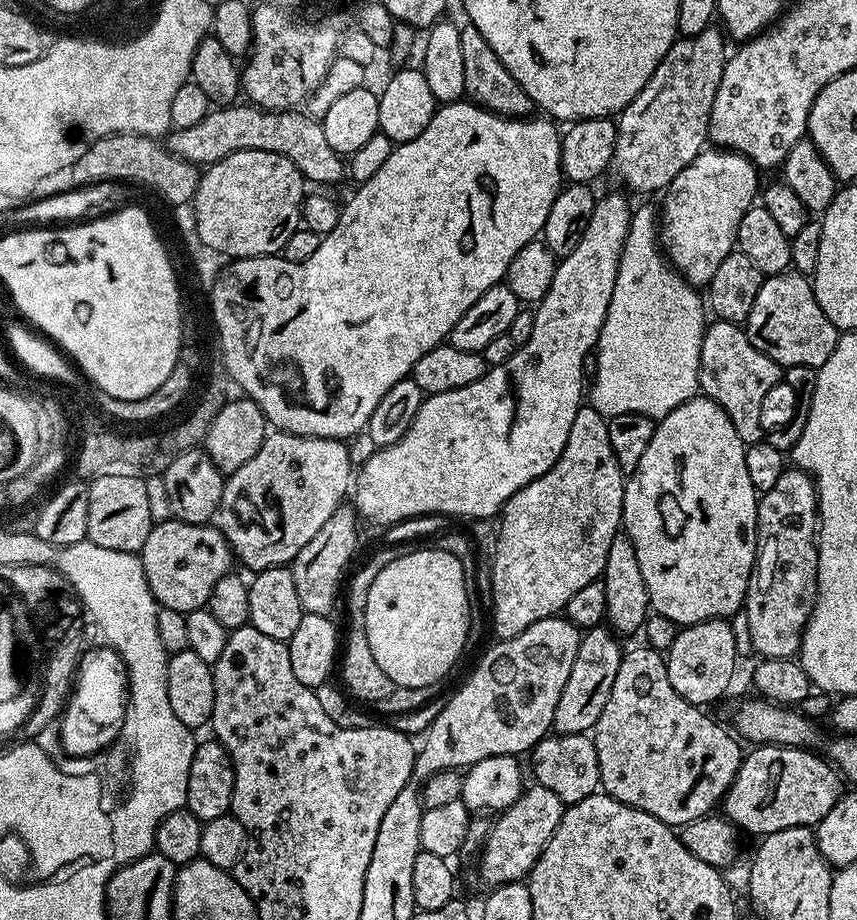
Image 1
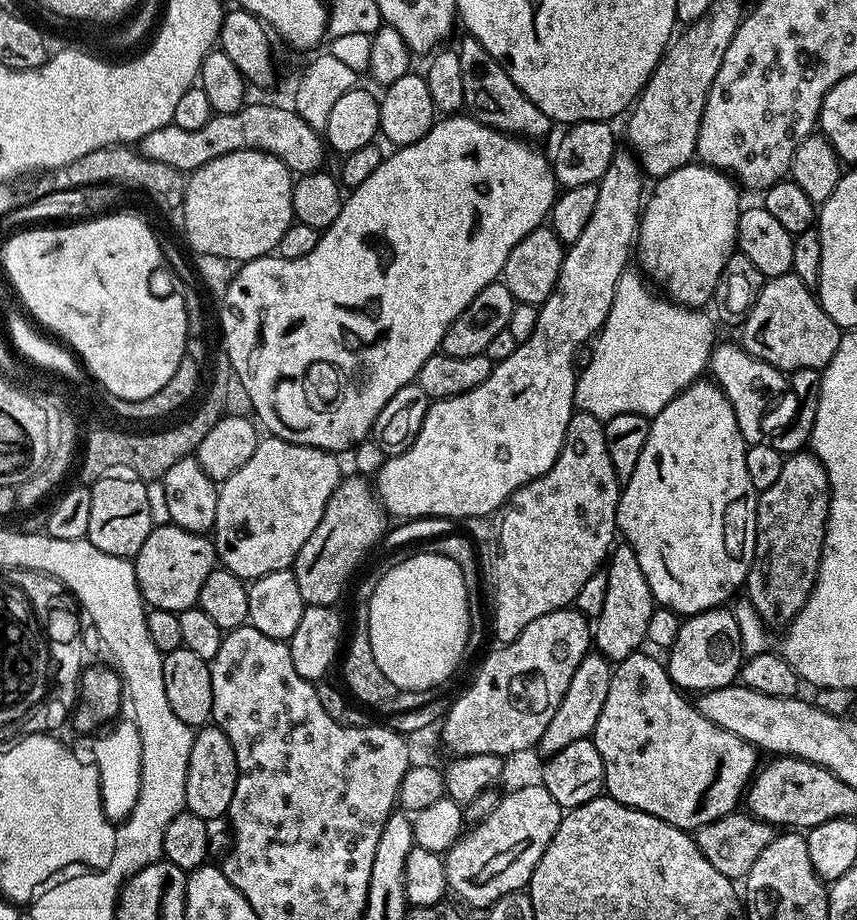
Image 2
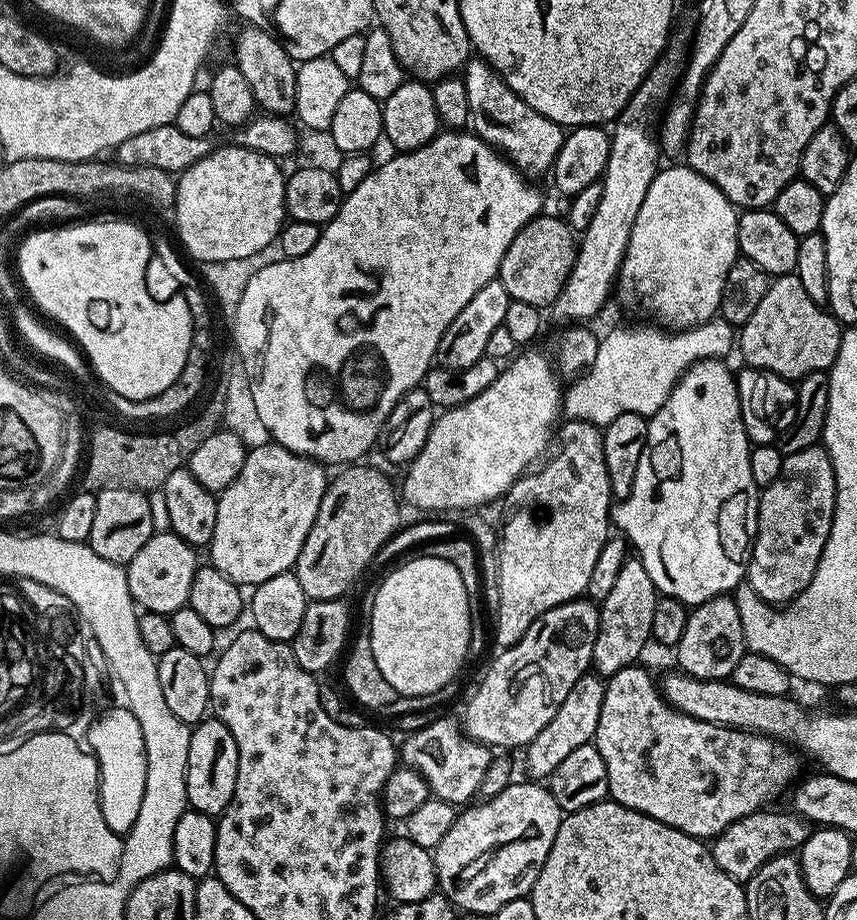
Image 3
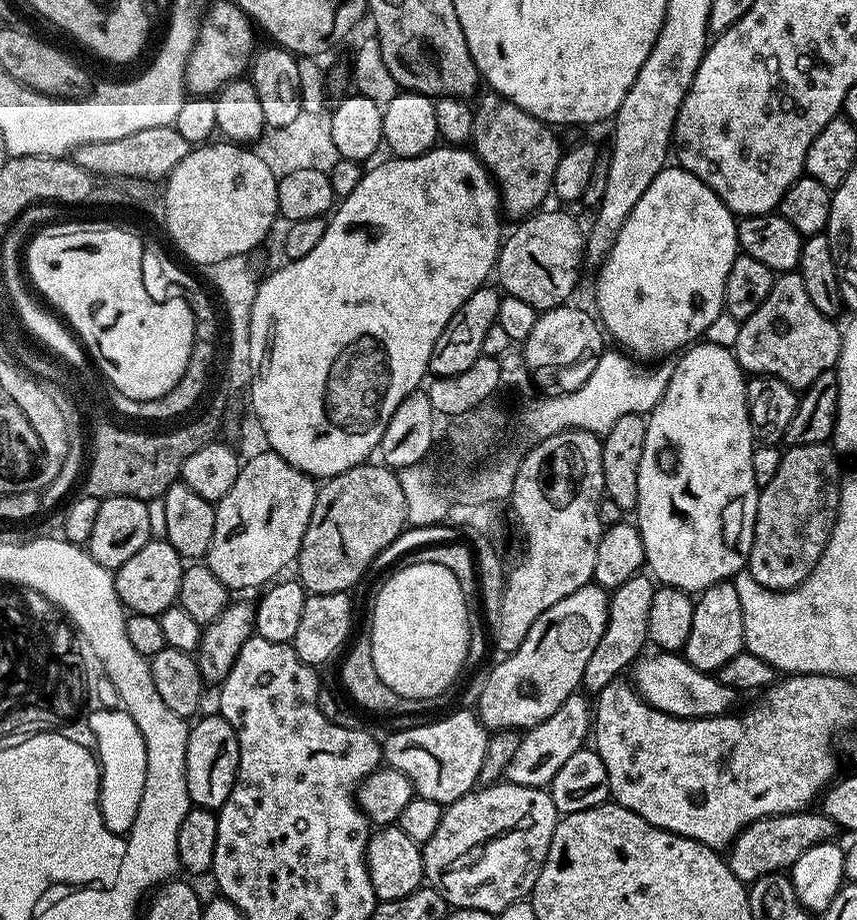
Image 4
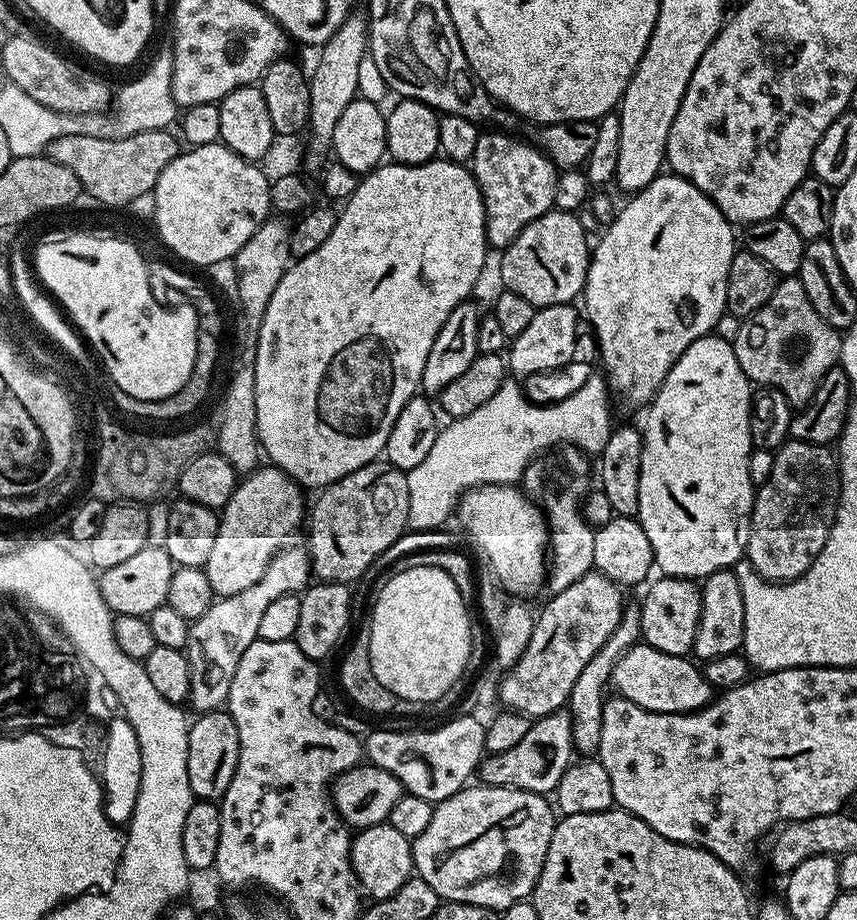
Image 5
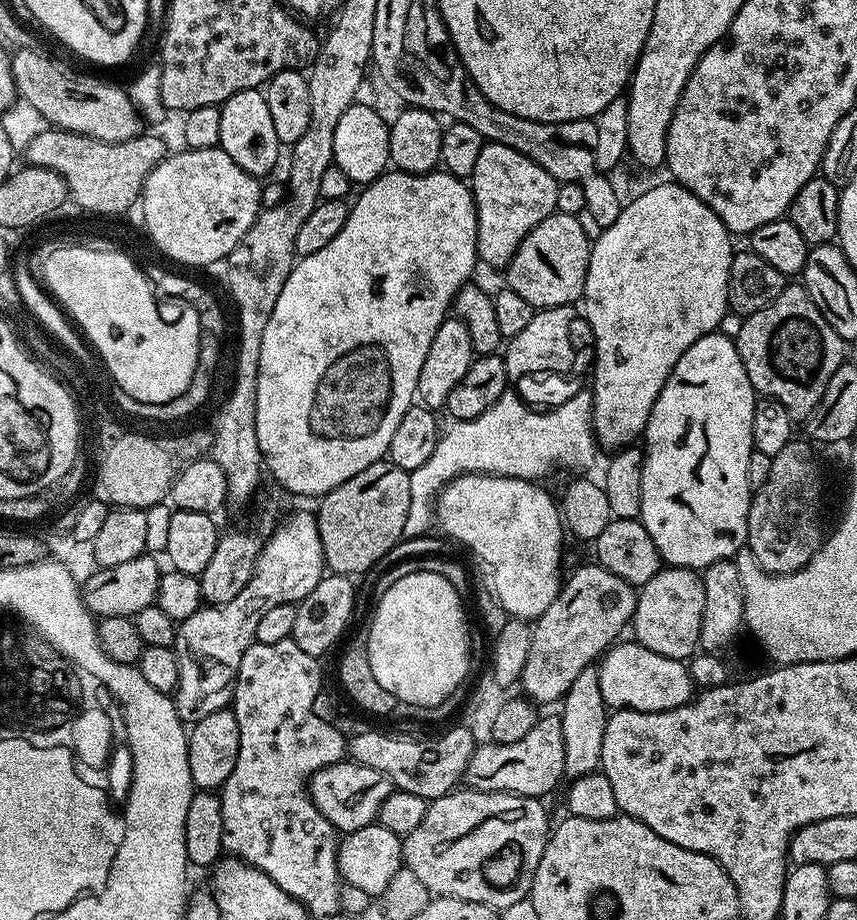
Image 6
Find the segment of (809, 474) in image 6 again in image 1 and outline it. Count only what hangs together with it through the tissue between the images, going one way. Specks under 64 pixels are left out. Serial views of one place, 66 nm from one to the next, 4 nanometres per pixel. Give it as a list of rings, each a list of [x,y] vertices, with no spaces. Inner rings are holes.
[[[795,466],[785,467],[782,478],[770,486],[770,490],[759,493],[756,501],[756,561],[752,567],[752,577],[748,592],[744,595],[742,614],[750,626],[750,642],[757,657],[793,659],[800,651],[804,627],[812,609],[816,607],[816,587],[818,586],[818,498],[816,483],[812,477]]]

